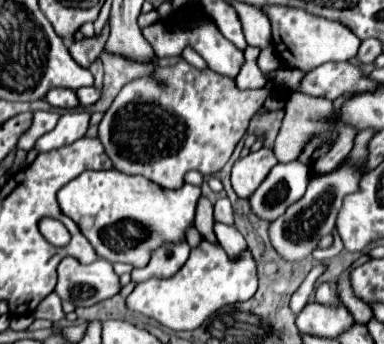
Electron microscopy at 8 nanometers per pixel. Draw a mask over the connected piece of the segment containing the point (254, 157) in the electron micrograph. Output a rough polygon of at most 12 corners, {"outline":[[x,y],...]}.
{"outline":[[270,148],[236,160],[230,184],[248,198],[278,160]]}

